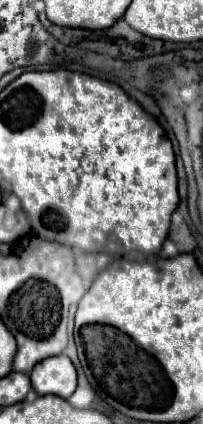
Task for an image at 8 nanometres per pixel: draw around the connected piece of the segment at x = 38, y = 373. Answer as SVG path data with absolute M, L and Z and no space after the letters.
M64 354L46 358L34 366L30 372L32 388L44 394L56 394L68 398L76 390L76 368L72 366L70 358Z

